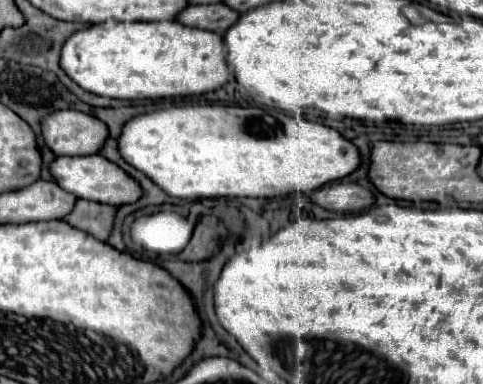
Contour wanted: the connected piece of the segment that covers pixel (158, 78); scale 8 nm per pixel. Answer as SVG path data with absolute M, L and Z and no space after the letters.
M175 20L163 22L103 22L73 32L65 38L59 54L61 70L83 90L121 100L169 98L169 96L195 96L221 88L227 78L227 64L223 62L223 40L215 32L179 26Z

